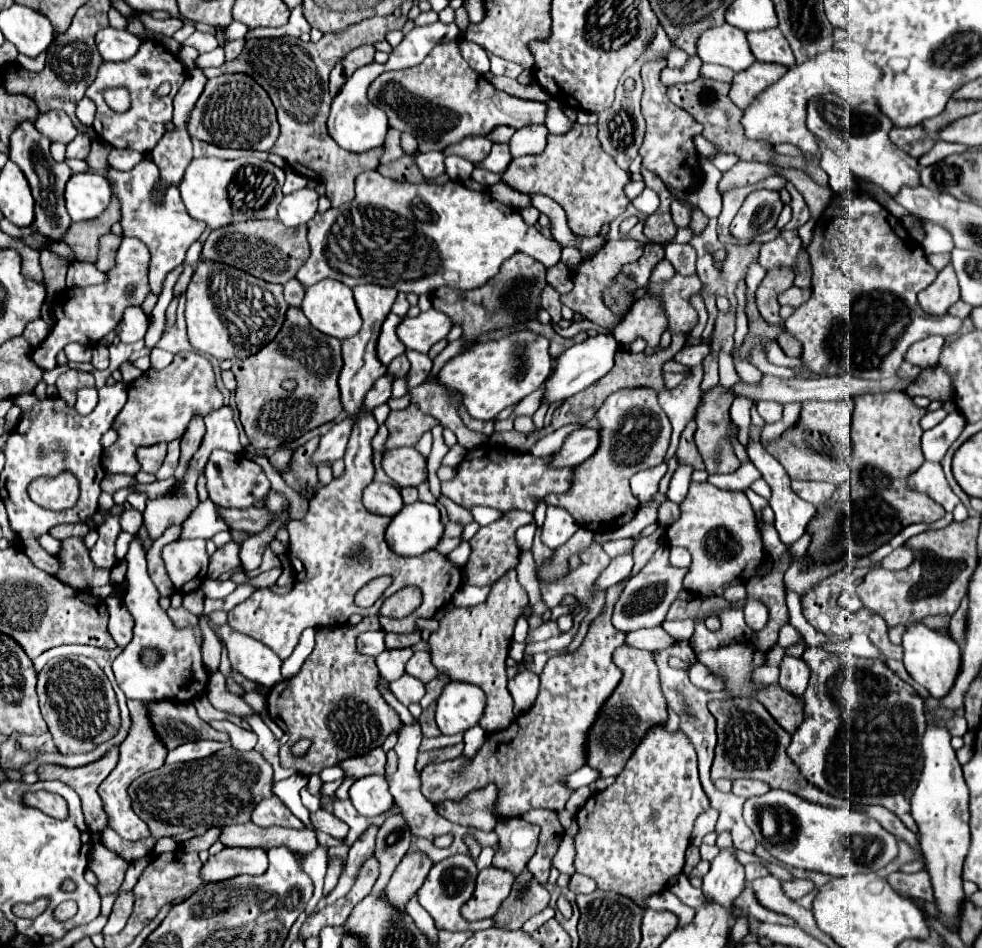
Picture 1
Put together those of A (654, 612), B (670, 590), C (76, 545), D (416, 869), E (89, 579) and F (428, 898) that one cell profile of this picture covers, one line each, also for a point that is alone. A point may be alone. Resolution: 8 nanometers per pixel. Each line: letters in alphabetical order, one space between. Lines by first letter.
A B
C E
D
F

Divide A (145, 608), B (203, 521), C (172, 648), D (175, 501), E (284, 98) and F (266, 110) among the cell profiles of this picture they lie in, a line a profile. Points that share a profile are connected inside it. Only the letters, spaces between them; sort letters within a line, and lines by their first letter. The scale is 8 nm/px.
A C
B
D
E
F

